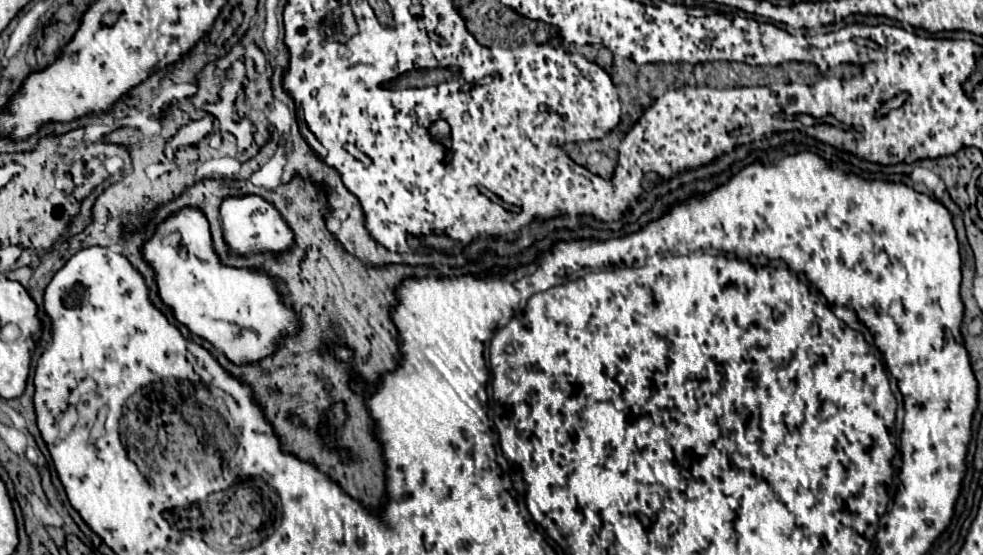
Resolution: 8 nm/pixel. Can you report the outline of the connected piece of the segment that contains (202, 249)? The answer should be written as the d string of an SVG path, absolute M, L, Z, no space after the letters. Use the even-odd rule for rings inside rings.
M182 207L178 213L170 215L164 223L168 231L178 231L180 239L176 245L162 245L158 239L144 243L142 253L144 261L154 269L158 295L166 307L172 309L178 323L186 325L194 335L204 341L210 341L216 349L220 349L226 359L234 365L250 365L258 363L260 359L274 355L280 347L280 341L286 337L296 337L302 331L302 321L296 311L284 303L282 293L278 291L276 279L266 275L264 269L248 269L248 267L230 267L220 263L218 253L212 245L210 223L200 207Z

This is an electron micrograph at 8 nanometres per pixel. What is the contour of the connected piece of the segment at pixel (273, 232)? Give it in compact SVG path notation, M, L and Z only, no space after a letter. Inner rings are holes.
M228 197L220 207L220 221L224 229L224 239L230 249L238 255L250 255L256 251L288 251L294 243L294 233L288 223L278 215L278 209L272 203L266 203L262 197Z

